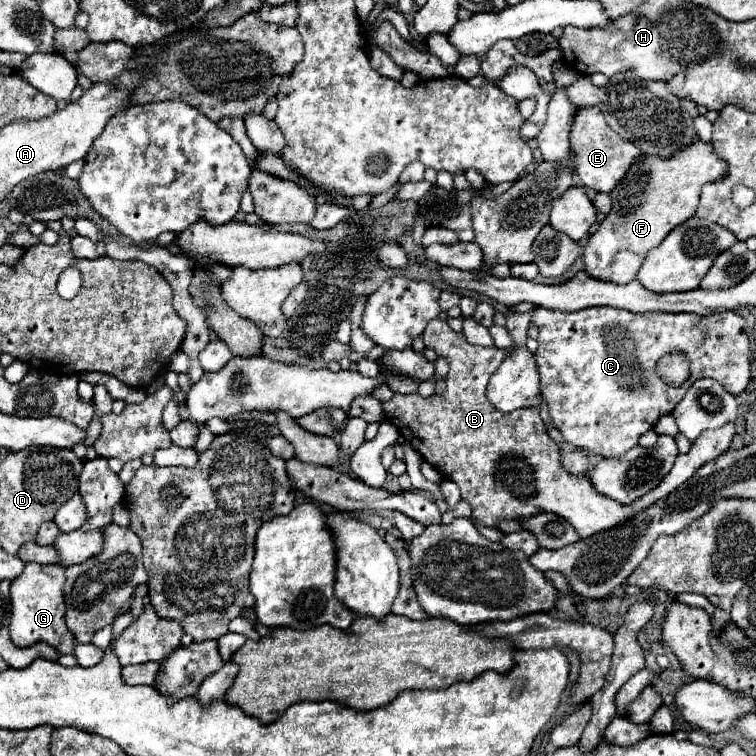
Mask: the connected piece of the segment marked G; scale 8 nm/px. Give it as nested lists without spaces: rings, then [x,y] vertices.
[[[26,564],[24,572],[12,580],[12,618],[10,618],[10,638],[16,646],[28,648],[36,642],[46,642],[54,646],[60,654],[74,654],[74,636],[66,626],[64,612],[64,568],[58,564]]]

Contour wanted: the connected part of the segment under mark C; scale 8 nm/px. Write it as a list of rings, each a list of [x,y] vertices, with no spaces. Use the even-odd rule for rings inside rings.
[[[610,306],[584,308],[578,312],[560,312],[536,308],[532,314],[532,324],[538,326],[538,350],[536,364],[540,368],[540,386],[542,398],[550,408],[554,426],[562,436],[592,454],[612,458],[622,456],[632,446],[638,444],[640,436],[652,430],[660,416],[670,414],[676,404],[684,398],[688,388],[700,378],[718,380],[730,394],[740,394],[750,384],[750,322],[736,312],[716,312],[712,316],[692,316],[688,312],[646,312],[646,314],[628,314]],[[632,340],[632,348],[620,346],[622,342]],[[668,354],[684,354],[690,360],[690,378],[682,386],[666,384],[654,370],[656,362]]]

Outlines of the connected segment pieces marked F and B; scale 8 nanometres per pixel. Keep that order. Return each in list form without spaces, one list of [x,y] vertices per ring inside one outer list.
[[[702,140],[682,152],[676,152],[668,160],[644,156],[630,168],[628,176],[610,194],[612,212],[604,218],[600,230],[590,236],[584,248],[584,258],[588,258],[588,274],[596,280],[614,284],[632,282],[648,250],[656,248],[670,234],[670,230],[696,214],[702,186],[720,180],[724,172],[726,162],[716,156],[712,144],[704,144]]]
[[[440,318],[428,324],[426,346],[434,348],[438,356],[444,356],[450,362],[446,392],[442,396],[434,394],[430,400],[418,394],[394,394],[390,402],[384,402],[386,418],[398,426],[400,434],[406,436],[408,442],[438,472],[444,472],[444,478],[458,484],[462,500],[472,506],[474,518],[486,526],[496,526],[504,518],[518,520],[522,516],[552,512],[568,520],[580,538],[618,528],[644,508],[650,508],[672,494],[708,460],[716,460],[716,456],[730,448],[736,434],[734,424],[726,424],[718,430],[706,430],[692,444],[688,454],[680,454],[676,458],[672,470],[652,492],[632,504],[616,504],[616,500],[596,494],[586,476],[578,478],[562,468],[560,450],[548,436],[538,408],[520,408],[510,414],[502,414],[488,402],[486,384],[508,352],[474,346],[464,338],[464,334],[454,332],[448,322]]]

